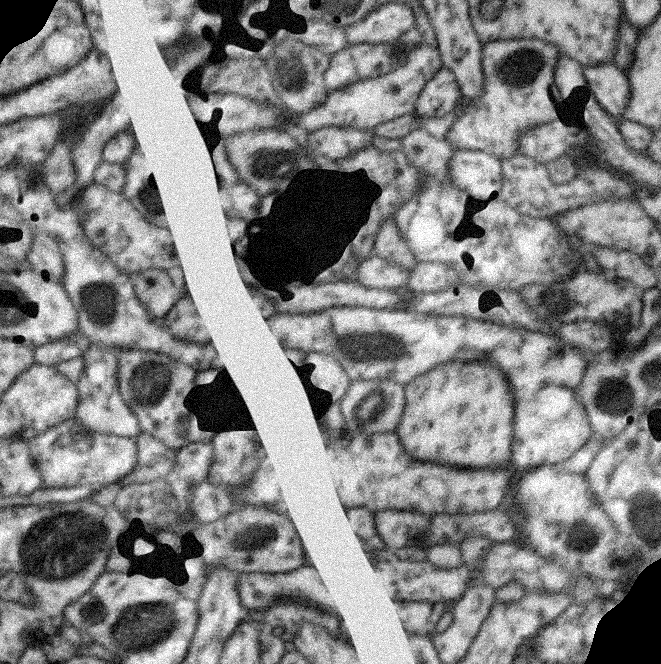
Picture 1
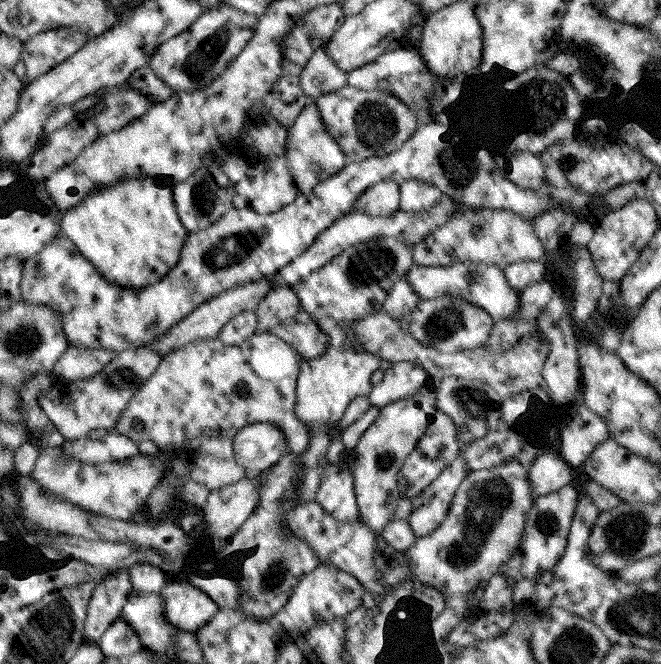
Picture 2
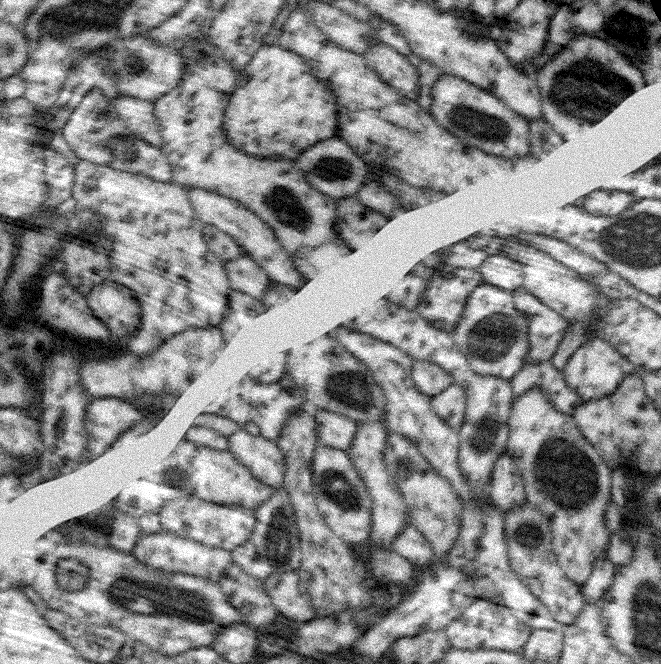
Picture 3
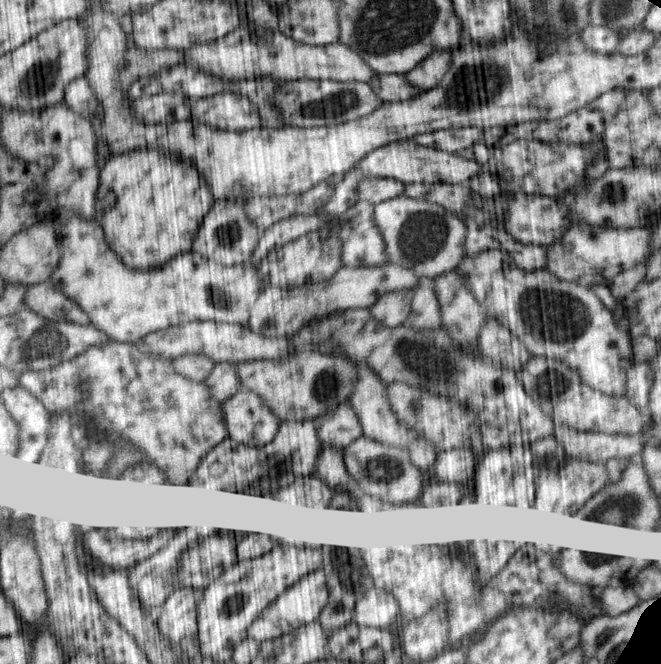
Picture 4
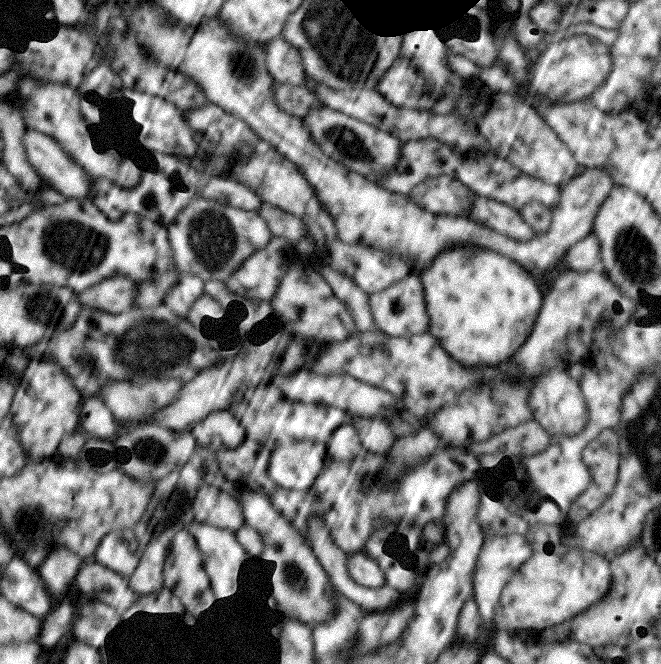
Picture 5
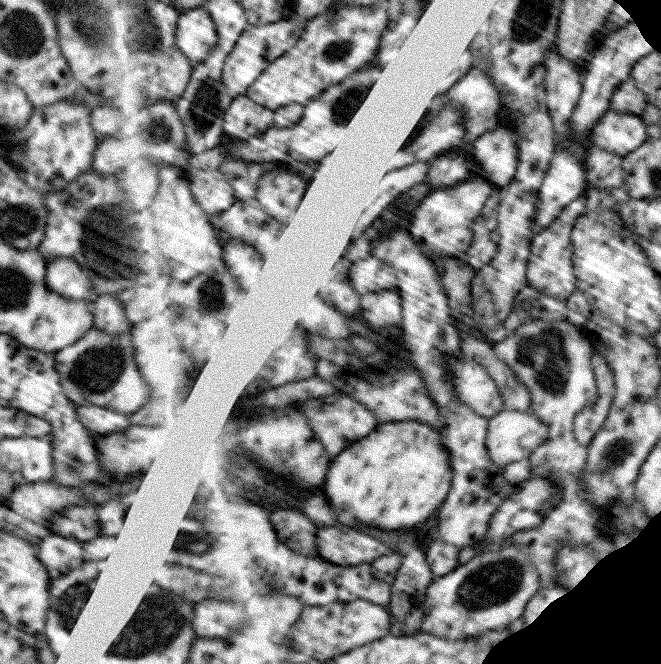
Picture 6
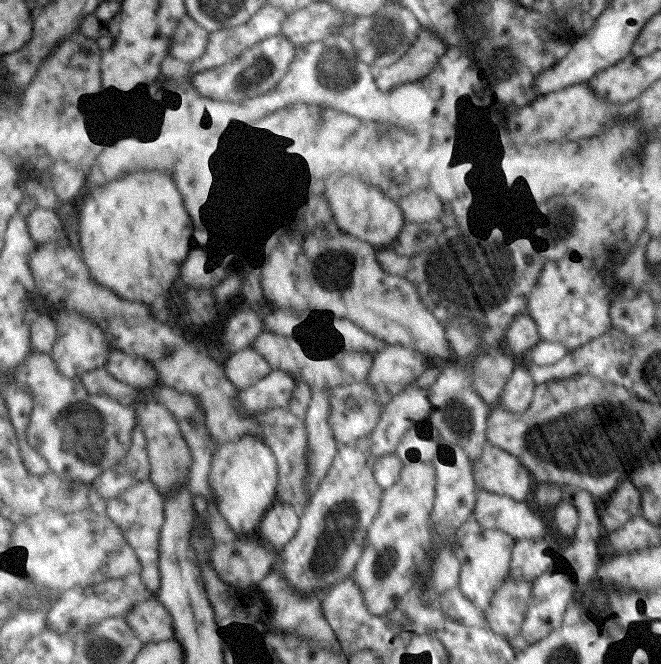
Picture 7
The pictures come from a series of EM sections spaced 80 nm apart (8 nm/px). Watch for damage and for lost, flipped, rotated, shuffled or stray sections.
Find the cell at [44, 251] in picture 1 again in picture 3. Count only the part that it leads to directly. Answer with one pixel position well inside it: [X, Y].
[505, 489]

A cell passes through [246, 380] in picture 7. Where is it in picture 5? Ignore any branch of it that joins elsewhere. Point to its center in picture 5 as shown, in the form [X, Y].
[374, 435]

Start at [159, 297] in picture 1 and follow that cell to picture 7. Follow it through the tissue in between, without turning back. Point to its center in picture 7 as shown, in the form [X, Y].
[425, 207]

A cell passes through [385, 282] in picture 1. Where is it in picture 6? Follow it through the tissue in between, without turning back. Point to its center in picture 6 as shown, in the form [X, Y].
[369, 274]

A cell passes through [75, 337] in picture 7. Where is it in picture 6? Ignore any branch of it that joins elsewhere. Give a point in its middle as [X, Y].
[511, 435]

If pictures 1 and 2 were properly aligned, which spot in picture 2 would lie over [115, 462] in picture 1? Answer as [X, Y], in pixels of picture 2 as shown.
[357, 41]

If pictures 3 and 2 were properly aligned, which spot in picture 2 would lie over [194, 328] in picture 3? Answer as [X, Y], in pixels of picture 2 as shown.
[291, 387]

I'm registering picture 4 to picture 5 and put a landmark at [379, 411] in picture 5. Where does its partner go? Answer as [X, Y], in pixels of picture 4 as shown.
[197, 340]

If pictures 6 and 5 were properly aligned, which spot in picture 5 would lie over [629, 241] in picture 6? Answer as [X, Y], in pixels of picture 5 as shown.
[557, 625]

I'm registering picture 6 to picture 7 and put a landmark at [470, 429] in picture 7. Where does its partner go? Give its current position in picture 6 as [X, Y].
[201, 97]

